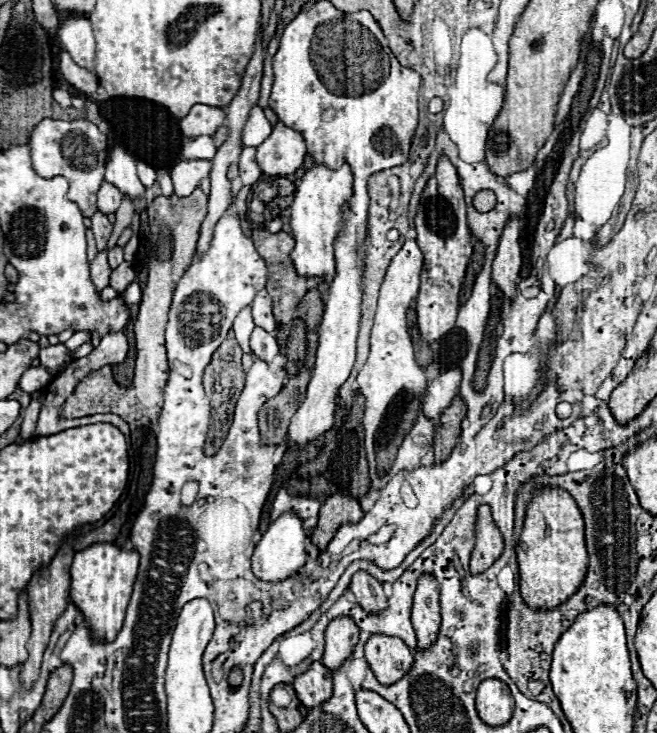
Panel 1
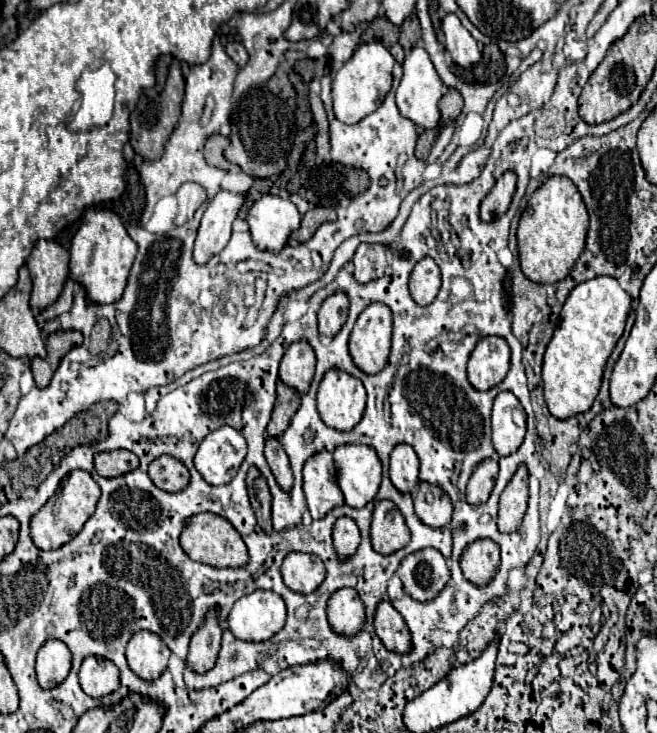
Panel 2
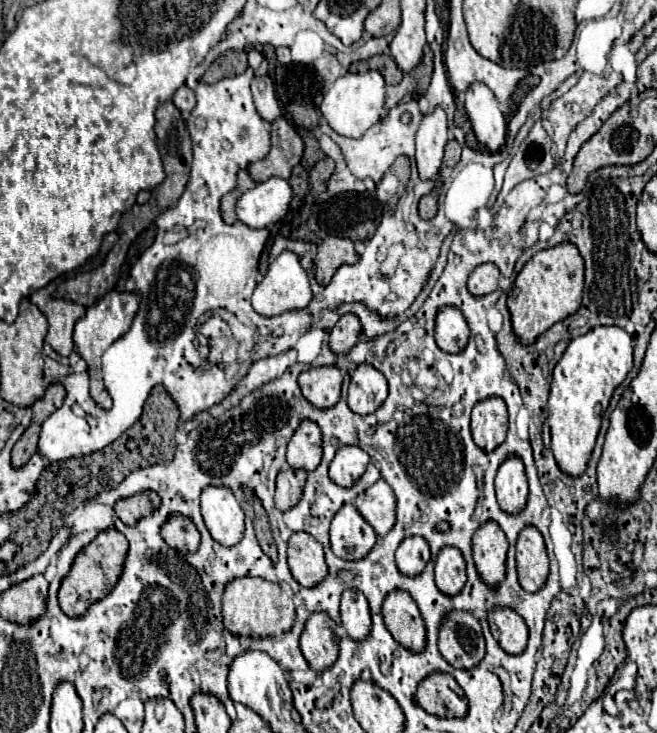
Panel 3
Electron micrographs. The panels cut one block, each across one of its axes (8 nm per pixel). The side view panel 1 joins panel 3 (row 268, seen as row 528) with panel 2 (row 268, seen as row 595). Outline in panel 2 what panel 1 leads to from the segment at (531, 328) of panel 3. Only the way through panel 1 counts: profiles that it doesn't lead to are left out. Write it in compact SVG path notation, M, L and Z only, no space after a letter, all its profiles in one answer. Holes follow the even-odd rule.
M564 176L548 178L546 184L542 188L538 188L532 194L532 198L528 200L528 208L524 210L520 224L518 224L518 250L520 250L520 266L522 266L524 276L538 284L556 284L556 282L564 280L572 272L576 260L580 258L580 254L586 248L588 227L589 216L586 206L582 202L580 192L572 184L572 180L564 178Z

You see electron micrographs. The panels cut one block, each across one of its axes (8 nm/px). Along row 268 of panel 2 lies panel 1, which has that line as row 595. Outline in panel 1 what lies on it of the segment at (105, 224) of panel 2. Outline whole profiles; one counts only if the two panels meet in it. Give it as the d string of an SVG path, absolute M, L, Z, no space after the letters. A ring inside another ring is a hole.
M108 542L92 544L80 552L76 552L70 576L70 600L84 612L92 634L104 642L112 642L122 628L124 612L132 594L132 584L138 572L138 552L122 550Z

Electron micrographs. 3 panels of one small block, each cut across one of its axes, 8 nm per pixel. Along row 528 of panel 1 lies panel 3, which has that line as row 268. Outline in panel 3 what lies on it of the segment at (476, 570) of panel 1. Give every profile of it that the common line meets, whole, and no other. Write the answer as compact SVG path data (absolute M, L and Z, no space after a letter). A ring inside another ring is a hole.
M488 262L488 264L480 264L474 268L474 272L470 274L468 280L468 290L476 296L484 296L490 294L498 288L498 278L500 278L500 270L496 264Z

